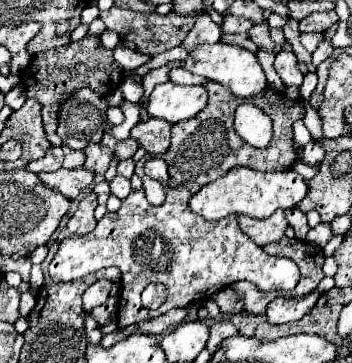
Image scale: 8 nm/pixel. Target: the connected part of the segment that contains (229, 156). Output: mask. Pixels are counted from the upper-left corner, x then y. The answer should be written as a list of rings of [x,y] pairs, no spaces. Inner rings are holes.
[[[208,82],[206,84],[208,90],[208,106],[192,118],[192,124],[186,122],[178,122],[172,128],[172,144],[170,148],[162,154],[162,158],[168,162],[168,172],[170,178],[178,180],[178,182],[186,182],[186,180],[194,180],[200,186],[218,180],[220,176],[224,176],[230,168],[234,166],[248,166],[260,172],[280,172],[280,170],[288,170],[294,164],[294,146],[292,146],[292,124],[294,120],[304,116],[304,108],[300,104],[300,100],[296,102],[288,102],[288,98],[272,88],[262,90],[258,96],[254,98],[238,98],[234,96],[228,88],[222,88],[222,84],[216,82]],[[244,102],[254,102],[258,108],[262,108],[274,122],[274,134],[270,144],[264,150],[256,150],[252,148],[248,142],[244,142],[236,130],[234,130],[234,110],[238,104]]]

